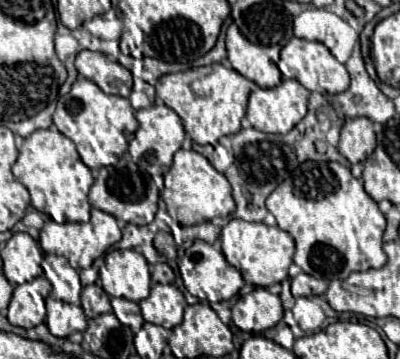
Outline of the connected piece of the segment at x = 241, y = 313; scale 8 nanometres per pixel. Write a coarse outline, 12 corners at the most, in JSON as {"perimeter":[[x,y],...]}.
{"perimeter":[[258,287],[232,307],[238,329],[260,333],[282,319],[278,295]]}

